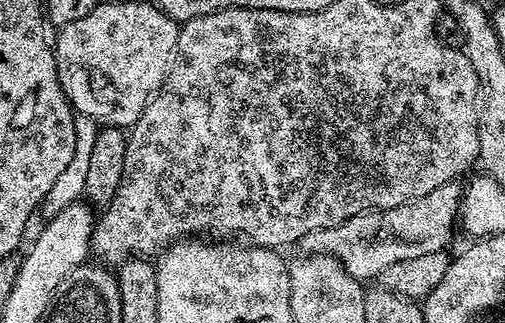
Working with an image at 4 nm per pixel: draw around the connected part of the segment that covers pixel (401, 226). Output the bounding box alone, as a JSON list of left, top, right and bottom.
[299,181,462,281]

